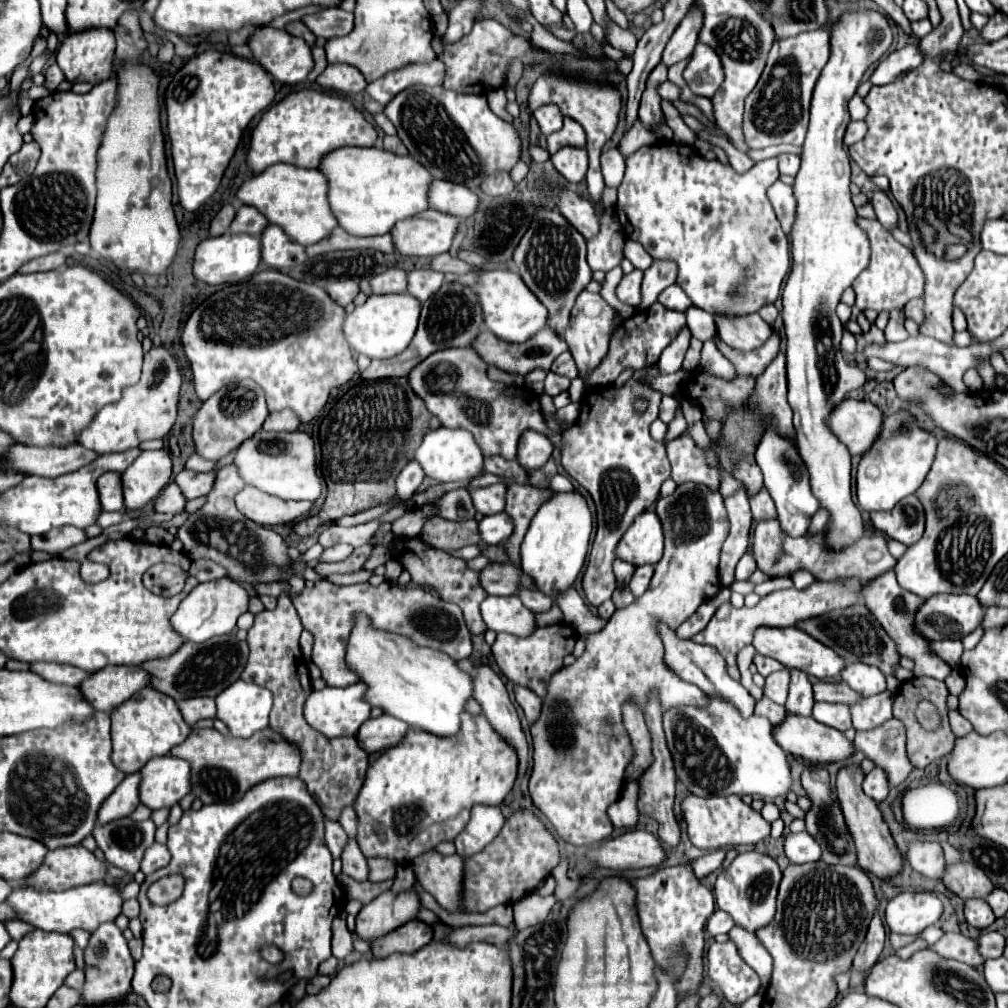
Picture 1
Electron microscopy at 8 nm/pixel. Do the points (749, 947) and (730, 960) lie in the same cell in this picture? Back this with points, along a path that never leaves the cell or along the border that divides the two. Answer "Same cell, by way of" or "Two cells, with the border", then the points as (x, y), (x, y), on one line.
Two cells, with the border (730, 940), (738, 946), (742, 959), (760, 976), (762, 987)

